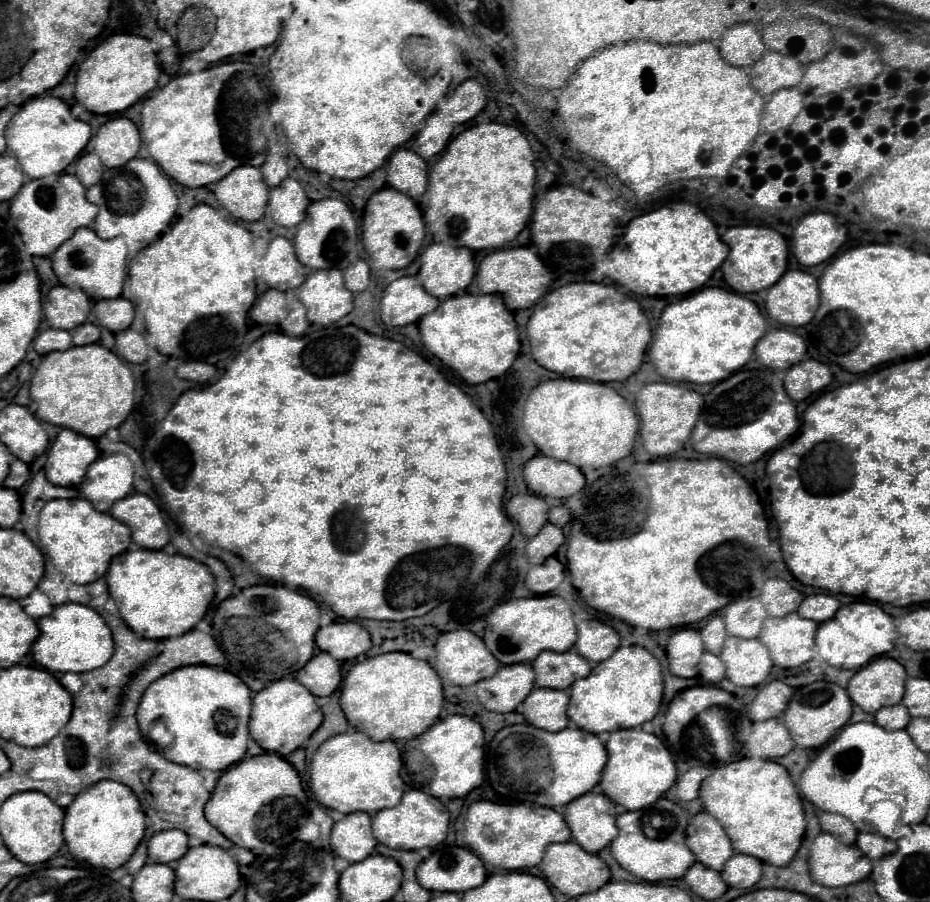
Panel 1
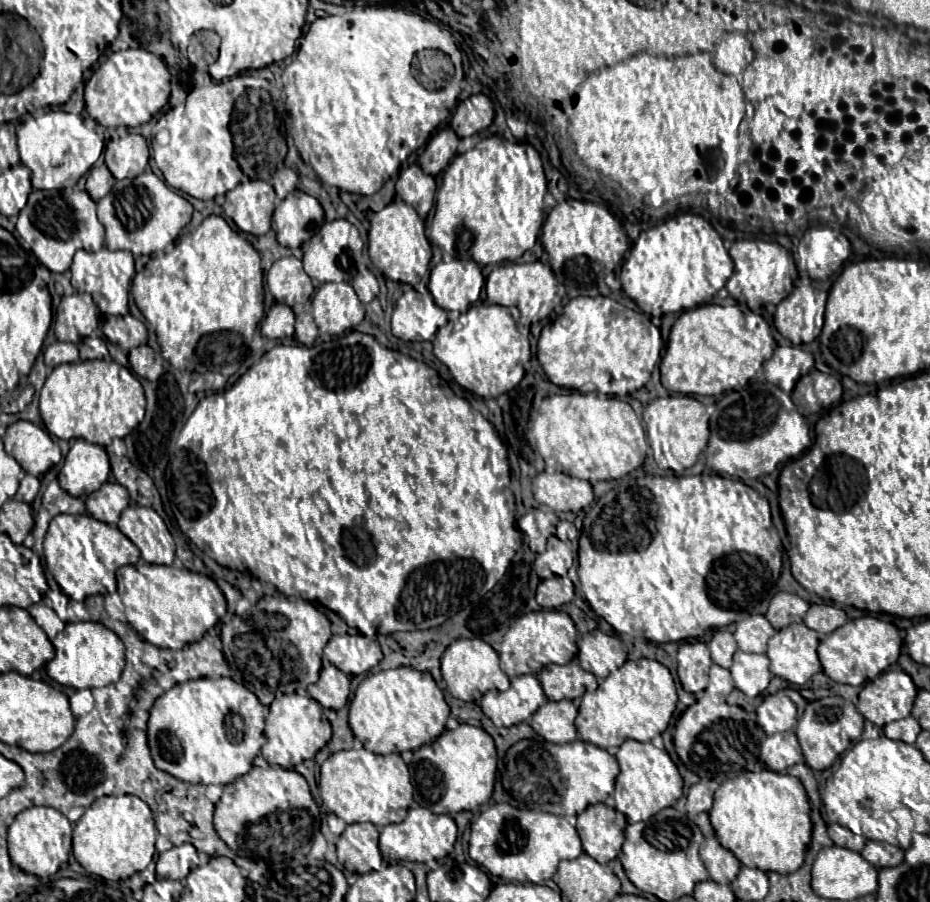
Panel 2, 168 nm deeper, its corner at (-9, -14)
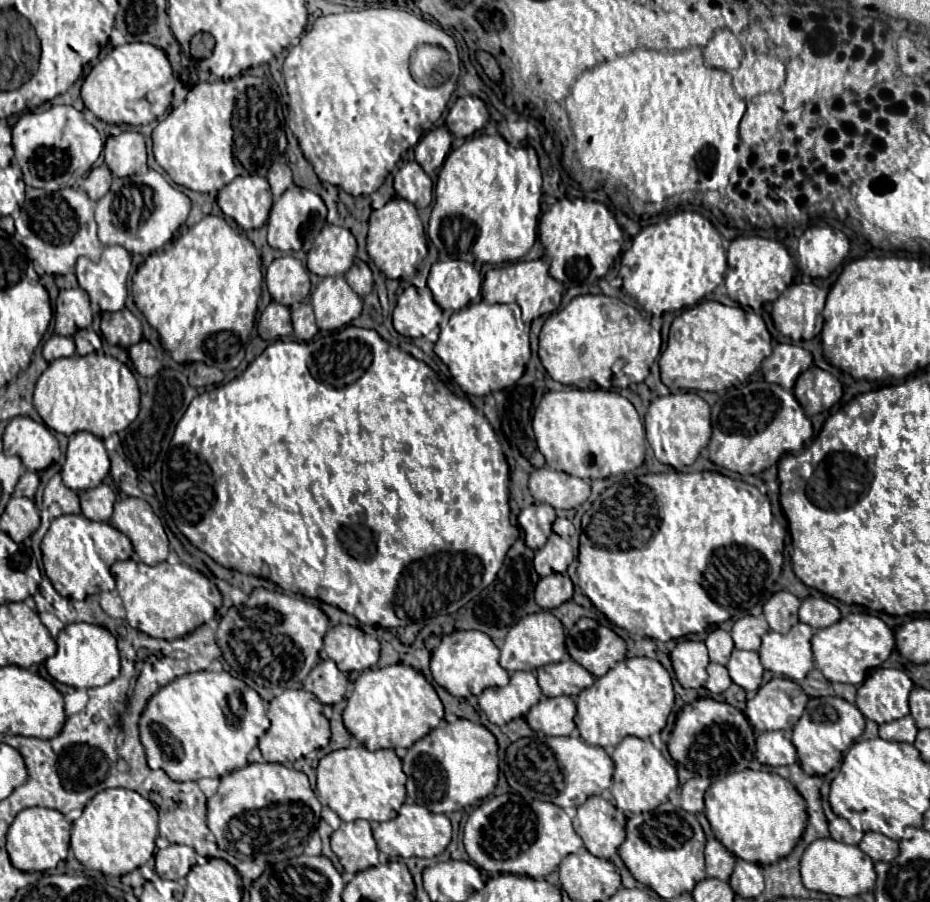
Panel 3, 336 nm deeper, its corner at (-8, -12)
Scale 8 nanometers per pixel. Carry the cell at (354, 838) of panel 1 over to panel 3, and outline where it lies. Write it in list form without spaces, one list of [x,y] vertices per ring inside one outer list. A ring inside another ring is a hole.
[[[366,820],[342,822],[340,828],[332,832],[330,846],[342,868],[350,874],[378,864],[378,848],[372,838],[370,822]]]

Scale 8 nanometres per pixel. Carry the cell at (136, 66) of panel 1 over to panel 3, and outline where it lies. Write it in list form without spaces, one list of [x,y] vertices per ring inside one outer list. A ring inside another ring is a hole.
[[[130,42],[116,46],[90,70],[82,84],[82,100],[102,122],[132,126],[150,124],[168,110],[174,90],[172,80],[172,66],[162,48],[146,42]]]

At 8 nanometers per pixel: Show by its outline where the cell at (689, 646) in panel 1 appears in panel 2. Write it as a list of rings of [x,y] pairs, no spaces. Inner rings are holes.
[[[685,642],[677,652],[677,676],[687,692],[701,692],[709,682],[711,656],[703,642]]]

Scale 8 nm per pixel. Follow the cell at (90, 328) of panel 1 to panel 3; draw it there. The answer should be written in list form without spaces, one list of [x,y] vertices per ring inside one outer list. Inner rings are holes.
[[[91,329],[79,330],[74,336],[74,342],[76,342],[76,352],[80,356],[92,354],[102,347],[101,337]]]

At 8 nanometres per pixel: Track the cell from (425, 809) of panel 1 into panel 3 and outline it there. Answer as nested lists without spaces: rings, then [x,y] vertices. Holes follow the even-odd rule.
[[[402,804],[396,818],[386,820],[374,828],[374,840],[378,844],[378,850],[396,858],[434,858],[446,850],[452,838],[452,826],[450,820],[444,814],[434,814],[424,806],[418,804]]]

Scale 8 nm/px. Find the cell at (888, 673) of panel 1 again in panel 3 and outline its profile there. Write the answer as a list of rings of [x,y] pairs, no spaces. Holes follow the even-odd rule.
[[[876,668],[858,688],[858,710],[876,724],[892,722],[909,714],[912,680],[896,668]]]

